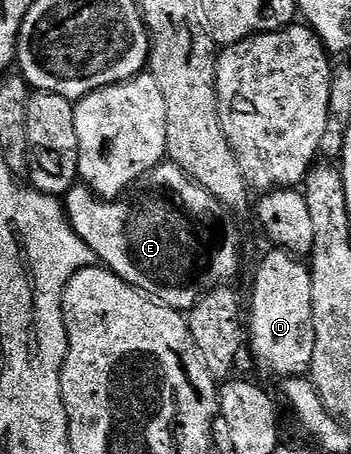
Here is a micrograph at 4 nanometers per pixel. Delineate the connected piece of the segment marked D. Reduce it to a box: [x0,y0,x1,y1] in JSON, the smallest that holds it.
[247,248,315,380]

